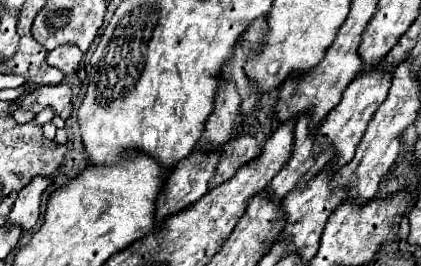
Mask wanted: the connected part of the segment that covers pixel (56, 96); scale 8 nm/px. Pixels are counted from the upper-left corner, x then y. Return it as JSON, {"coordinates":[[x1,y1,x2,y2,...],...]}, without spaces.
{"coordinates":[[66,83,60,85,46,85,34,91,28,91,22,97,20,109,40,113,44,109,52,109,54,115,68,119,72,111,72,89]]}

